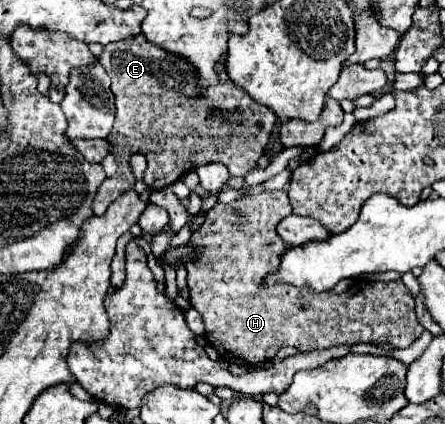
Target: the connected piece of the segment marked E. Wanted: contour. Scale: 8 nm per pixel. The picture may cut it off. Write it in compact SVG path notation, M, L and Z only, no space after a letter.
M142 35L110 43L106 47L106 57L104 51L100 55L100 65L108 71L112 79L112 93L116 97L116 121L108 141L112 143L112 153L118 161L118 173L108 177L96 191L92 203L94 215L102 215L120 193L136 185L136 177L130 167L130 157L134 153L146 157L148 169L144 171L144 185L156 191L176 183L188 171L212 161L224 163L230 175L242 177L262 157L278 117L228 81L222 63L220 77L224 77L224 81L220 81L216 89L208 89L208 105L216 105L220 109L242 109L244 121L240 129L232 129L228 123L220 121L220 117L208 117L208 105L204 105L204 101L192 101L192 93L196 93L192 69L188 69L180 57L172 57L172 53L164 53L162 49L148 45Z

